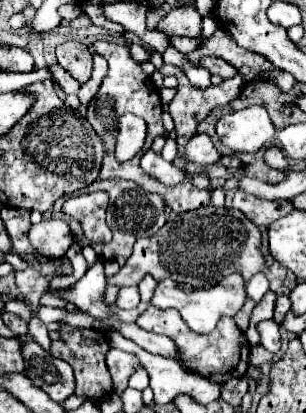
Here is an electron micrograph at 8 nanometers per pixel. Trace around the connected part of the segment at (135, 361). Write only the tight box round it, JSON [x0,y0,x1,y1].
[107,349,141,393]

